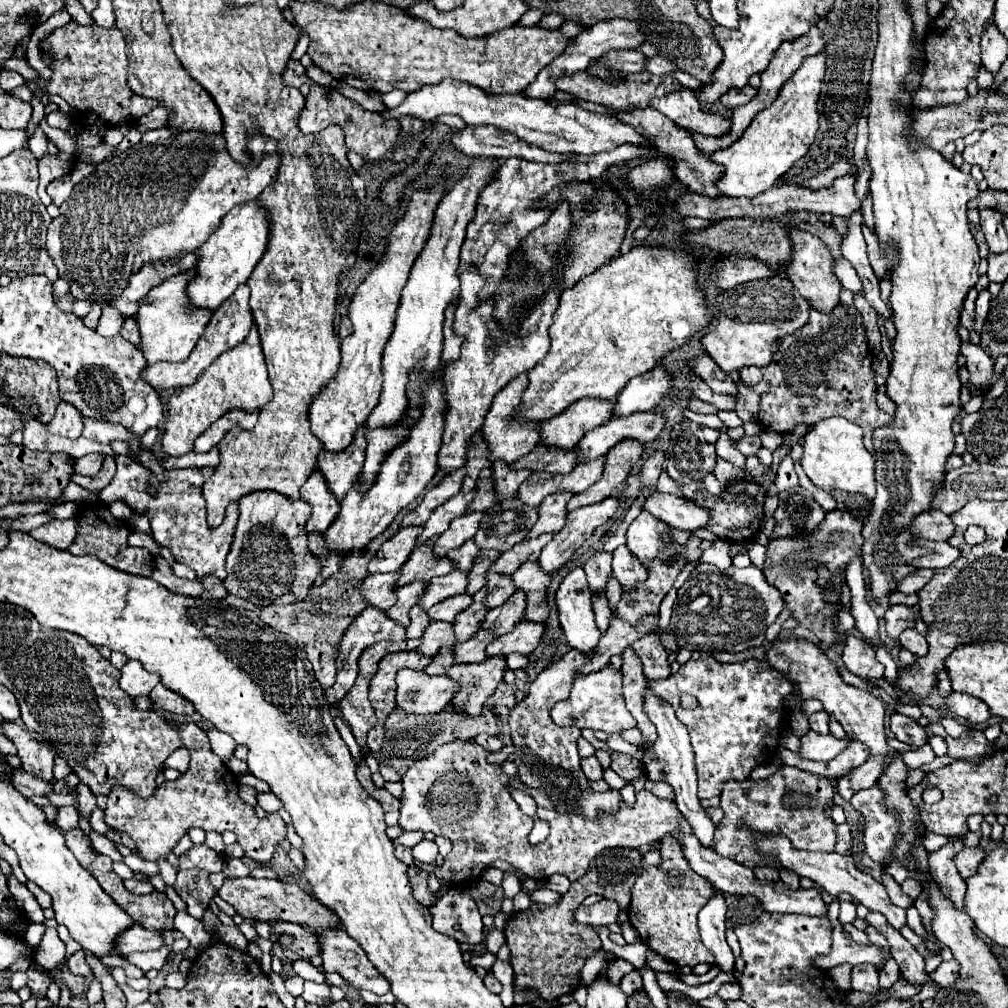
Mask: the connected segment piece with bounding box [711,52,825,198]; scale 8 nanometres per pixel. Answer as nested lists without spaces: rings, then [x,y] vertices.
[[[825,52],[807,58],[801,68],[783,84],[777,100],[761,110],[753,124],[745,130],[737,144],[713,152],[711,160],[721,164],[725,172],[717,180],[717,188],[723,196],[747,196],[753,198],[771,188],[779,176],[783,176],[799,158],[803,158],[815,140],[817,124],[817,100],[821,80],[825,76]]]

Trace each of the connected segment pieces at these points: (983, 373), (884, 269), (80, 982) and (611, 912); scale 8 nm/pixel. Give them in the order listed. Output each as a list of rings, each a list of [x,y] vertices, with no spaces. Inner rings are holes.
[[[973,342],[961,344],[961,356],[967,360],[967,370],[971,374],[969,382],[981,390],[987,390],[993,384],[993,362],[983,352],[981,346]]]
[[[863,224],[863,234],[865,234],[865,240],[867,240],[869,262],[871,262],[871,266],[873,266],[873,272],[875,272],[877,278],[881,280],[881,278],[885,278],[885,274],[889,272],[889,268],[893,268],[895,264],[889,262],[889,260],[883,256],[881,248],[879,248],[879,240],[877,240],[877,236],[875,236],[865,224]]]
[[[65,964],[59,966],[59,972],[61,972],[61,978],[65,980],[65,984],[73,996],[81,996],[85,992],[85,978],[83,976],[73,976]]]
[[[603,898],[601,902],[593,904],[593,906],[581,906],[575,910],[575,920],[581,924],[603,924],[609,926],[613,922],[617,922],[617,912],[619,912],[619,904],[615,900],[607,900]]]

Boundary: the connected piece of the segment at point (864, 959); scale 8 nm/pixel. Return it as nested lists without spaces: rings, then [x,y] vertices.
[[[833,900],[829,904],[827,916],[833,926],[833,946],[831,946],[829,954],[817,956],[817,960],[813,960],[813,964],[817,964],[817,968],[825,968],[825,972],[827,972],[833,966],[843,964],[843,962],[855,966],[855,964],[881,964],[885,960],[881,950],[875,944],[861,946],[845,934],[843,926],[839,922],[839,902],[837,900]]]

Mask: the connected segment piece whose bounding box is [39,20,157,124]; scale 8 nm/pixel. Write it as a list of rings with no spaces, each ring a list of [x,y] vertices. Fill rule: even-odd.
[[[71,20],[67,26],[53,30],[43,42],[39,42],[39,46],[55,56],[55,64],[51,66],[53,78],[43,90],[49,94],[59,94],[77,112],[87,114],[93,110],[103,122],[109,124],[135,124],[137,118],[157,106],[157,100],[141,98],[127,88],[127,48],[117,28],[105,30],[99,26],[81,26]]]

